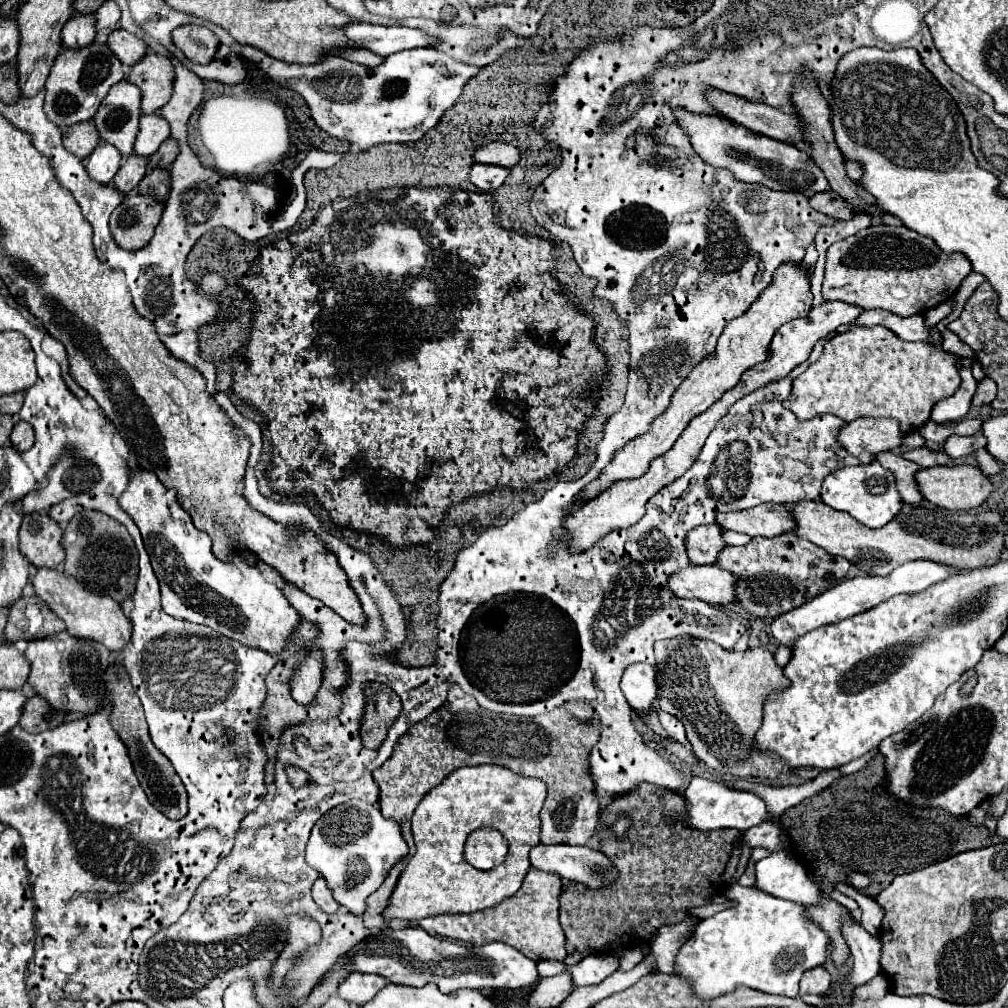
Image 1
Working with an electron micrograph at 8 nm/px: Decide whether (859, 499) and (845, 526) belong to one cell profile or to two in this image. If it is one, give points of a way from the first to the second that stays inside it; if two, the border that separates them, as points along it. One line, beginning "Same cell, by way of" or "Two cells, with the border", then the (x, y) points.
Two cells, with the border (826, 504), (830, 508), (834, 508), (834, 510), (847, 512), (860, 524), (875, 529)

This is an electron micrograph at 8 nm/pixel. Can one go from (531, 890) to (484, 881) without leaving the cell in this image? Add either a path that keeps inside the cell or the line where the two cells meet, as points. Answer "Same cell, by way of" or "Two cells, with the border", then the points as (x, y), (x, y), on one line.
Two cells, with the border (483, 909), (495, 906), (516, 894), (522, 887), (522, 882), (524, 882), (524, 878), (526, 878), (526, 874), (528, 874), (528, 870), (531, 867)

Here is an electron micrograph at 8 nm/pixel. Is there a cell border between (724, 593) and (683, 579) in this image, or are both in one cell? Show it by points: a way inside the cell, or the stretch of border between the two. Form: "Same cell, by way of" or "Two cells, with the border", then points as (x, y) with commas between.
Same cell, by way of (709, 579)

